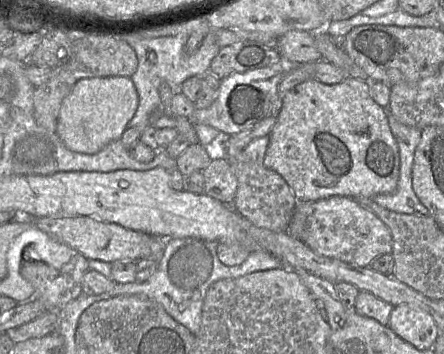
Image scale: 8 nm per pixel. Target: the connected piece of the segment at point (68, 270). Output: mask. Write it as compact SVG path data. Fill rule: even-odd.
M75 253L61 269L55 269L42 261L25 260L21 266L21 275L34 287L34 294L29 300L40 300L49 311L59 311L83 294L82 281L89 270L88 261L83 255Z

